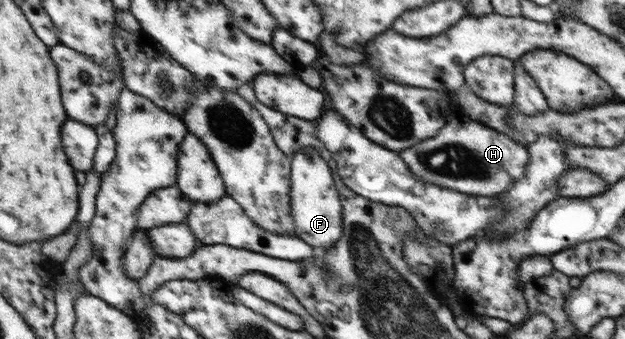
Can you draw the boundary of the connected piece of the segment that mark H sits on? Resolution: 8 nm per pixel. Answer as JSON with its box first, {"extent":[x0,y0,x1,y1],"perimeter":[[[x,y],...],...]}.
{"extent":[400,111,530,197],"perimeter":[[[461,111],[438,135],[402,150],[400,156],[408,164],[410,172],[430,184],[444,184],[444,188],[487,197],[510,189],[514,181],[525,173],[530,160],[527,147],[496,129],[472,120]]]}

